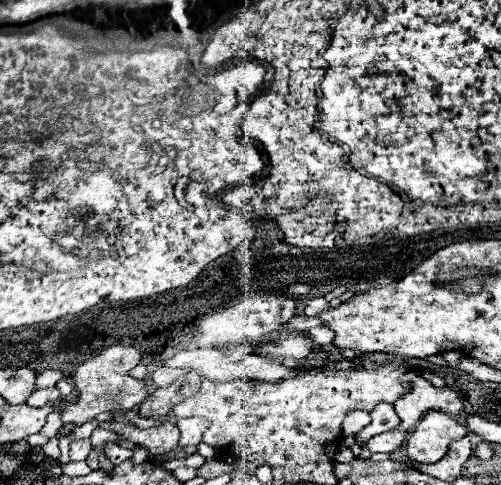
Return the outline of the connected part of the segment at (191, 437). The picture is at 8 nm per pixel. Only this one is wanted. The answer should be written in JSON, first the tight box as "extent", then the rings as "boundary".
{"extent":[177,418,209,446],"boundary":[[[185,418],[185,420],[179,420],[177,422],[177,428],[181,432],[179,444],[181,446],[195,446],[195,444],[199,444],[203,432],[207,430],[207,426],[209,426],[209,422],[205,418]]]}

